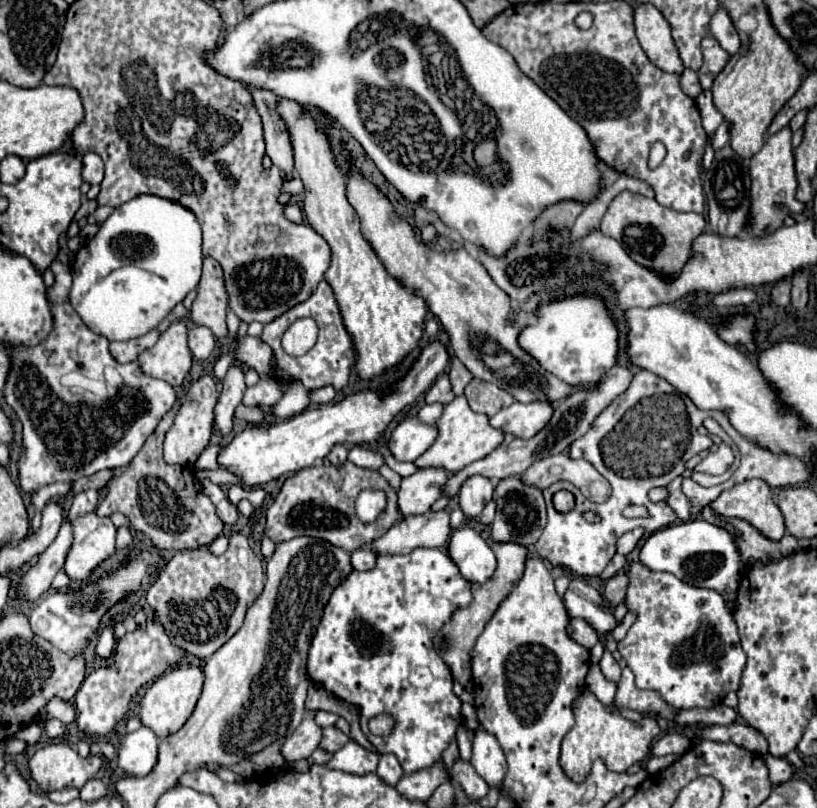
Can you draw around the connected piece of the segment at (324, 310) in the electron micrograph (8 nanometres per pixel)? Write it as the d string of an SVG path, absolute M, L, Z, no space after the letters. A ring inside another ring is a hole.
M320 281L318 289L310 295L310 299L294 305L292 309L288 309L286 313L276 317L274 321L266 323L260 339L274 349L274 365L278 369L278 377L280 379L300 379L306 389L334 385L336 391L340 391L344 385L348 385L348 373L356 365L356 349L354 349L354 343L352 343L352 335L348 333L348 329L342 323L336 297L334 297L334 293L332 293L332 289L326 281ZM302 317L312 317L318 323L318 341L306 355L292 357L282 349L280 339L282 339L284 331L296 319L302 319Z

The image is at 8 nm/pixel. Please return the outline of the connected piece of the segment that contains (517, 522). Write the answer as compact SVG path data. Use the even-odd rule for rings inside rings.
M508 477L506 481L498 483L494 491L494 499L498 507L496 507L496 519L488 535L494 541L514 541L526 547L534 545L546 527L546 505L544 505L542 493L534 487L522 485L520 477Z

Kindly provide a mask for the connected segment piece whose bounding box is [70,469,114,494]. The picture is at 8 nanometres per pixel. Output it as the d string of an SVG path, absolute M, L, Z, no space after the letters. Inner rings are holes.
M104 469L104 471L98 471L90 477L83 477L82 479L73 483L70 490L71 494L77 494L81 491L88 491L88 489L104 489L106 483L114 477L114 471L112 469Z

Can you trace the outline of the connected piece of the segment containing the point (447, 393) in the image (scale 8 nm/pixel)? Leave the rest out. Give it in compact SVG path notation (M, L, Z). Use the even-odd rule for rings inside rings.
M440 375L436 379L436 383L430 387L430 393L426 393L426 403L450 403L454 399L454 393L450 389L450 381L448 375Z

